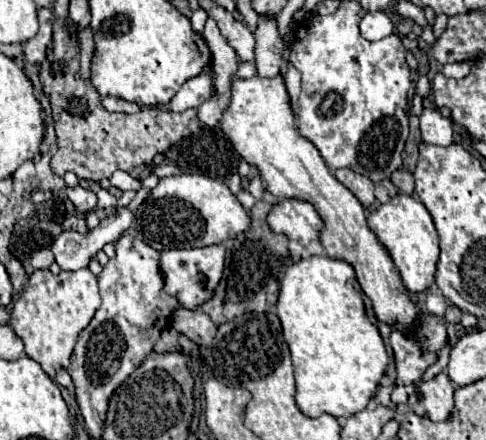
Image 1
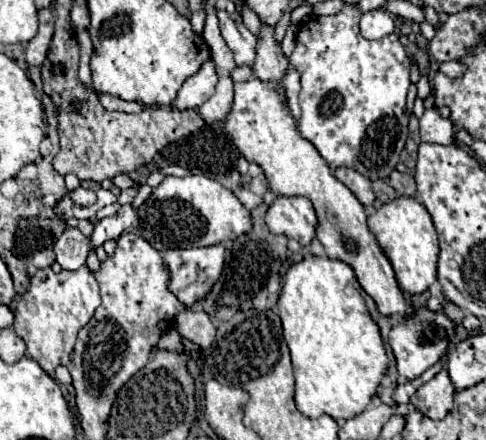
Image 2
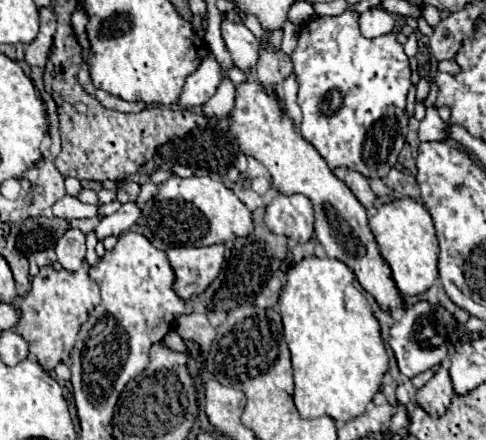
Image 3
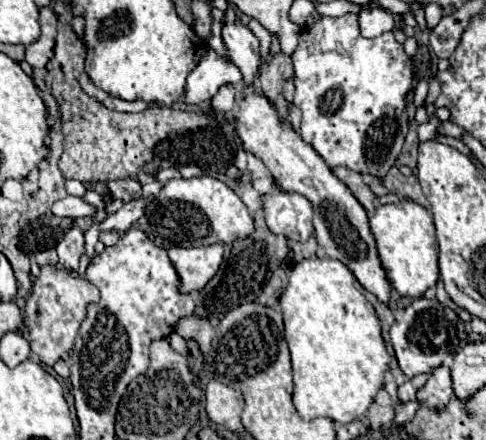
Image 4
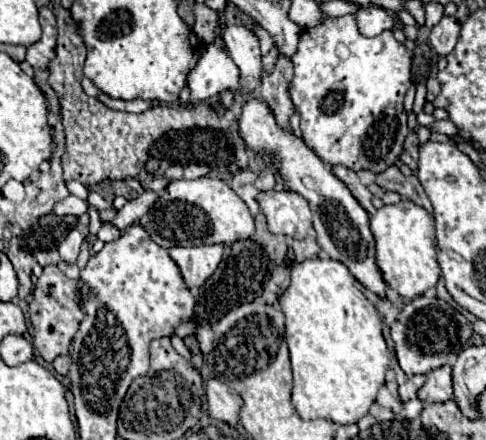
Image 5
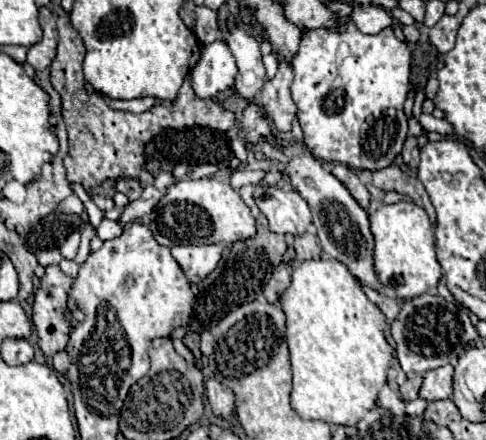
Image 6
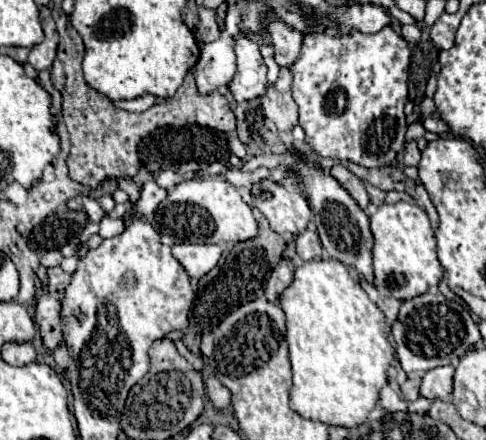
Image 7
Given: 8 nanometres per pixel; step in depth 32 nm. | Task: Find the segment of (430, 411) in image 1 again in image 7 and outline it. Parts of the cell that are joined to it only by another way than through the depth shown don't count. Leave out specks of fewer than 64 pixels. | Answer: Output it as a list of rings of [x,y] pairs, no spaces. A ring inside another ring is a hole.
[[[442,366],[442,368],[428,370],[422,376],[420,396],[428,400],[448,396],[452,392],[452,376],[454,376],[454,366]]]

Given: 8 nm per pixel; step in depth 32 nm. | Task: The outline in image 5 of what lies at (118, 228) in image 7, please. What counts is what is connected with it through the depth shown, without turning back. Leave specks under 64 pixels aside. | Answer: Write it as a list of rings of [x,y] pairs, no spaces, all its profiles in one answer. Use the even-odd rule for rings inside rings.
[[[102,224],[102,228],[100,228],[100,232],[98,232],[98,240],[102,240],[102,242],[114,242],[116,238],[120,236],[120,230],[118,228],[112,228],[112,226],[108,226],[108,224]]]

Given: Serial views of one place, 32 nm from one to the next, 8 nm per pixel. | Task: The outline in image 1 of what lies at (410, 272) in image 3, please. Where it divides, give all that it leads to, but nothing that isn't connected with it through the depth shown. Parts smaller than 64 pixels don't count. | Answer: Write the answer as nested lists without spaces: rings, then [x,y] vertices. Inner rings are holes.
[[[396,194],[390,202],[382,204],[368,216],[368,226],[390,252],[408,292],[424,292],[434,284],[434,272],[440,254],[438,232],[434,228],[430,212],[420,200],[408,194]]]

